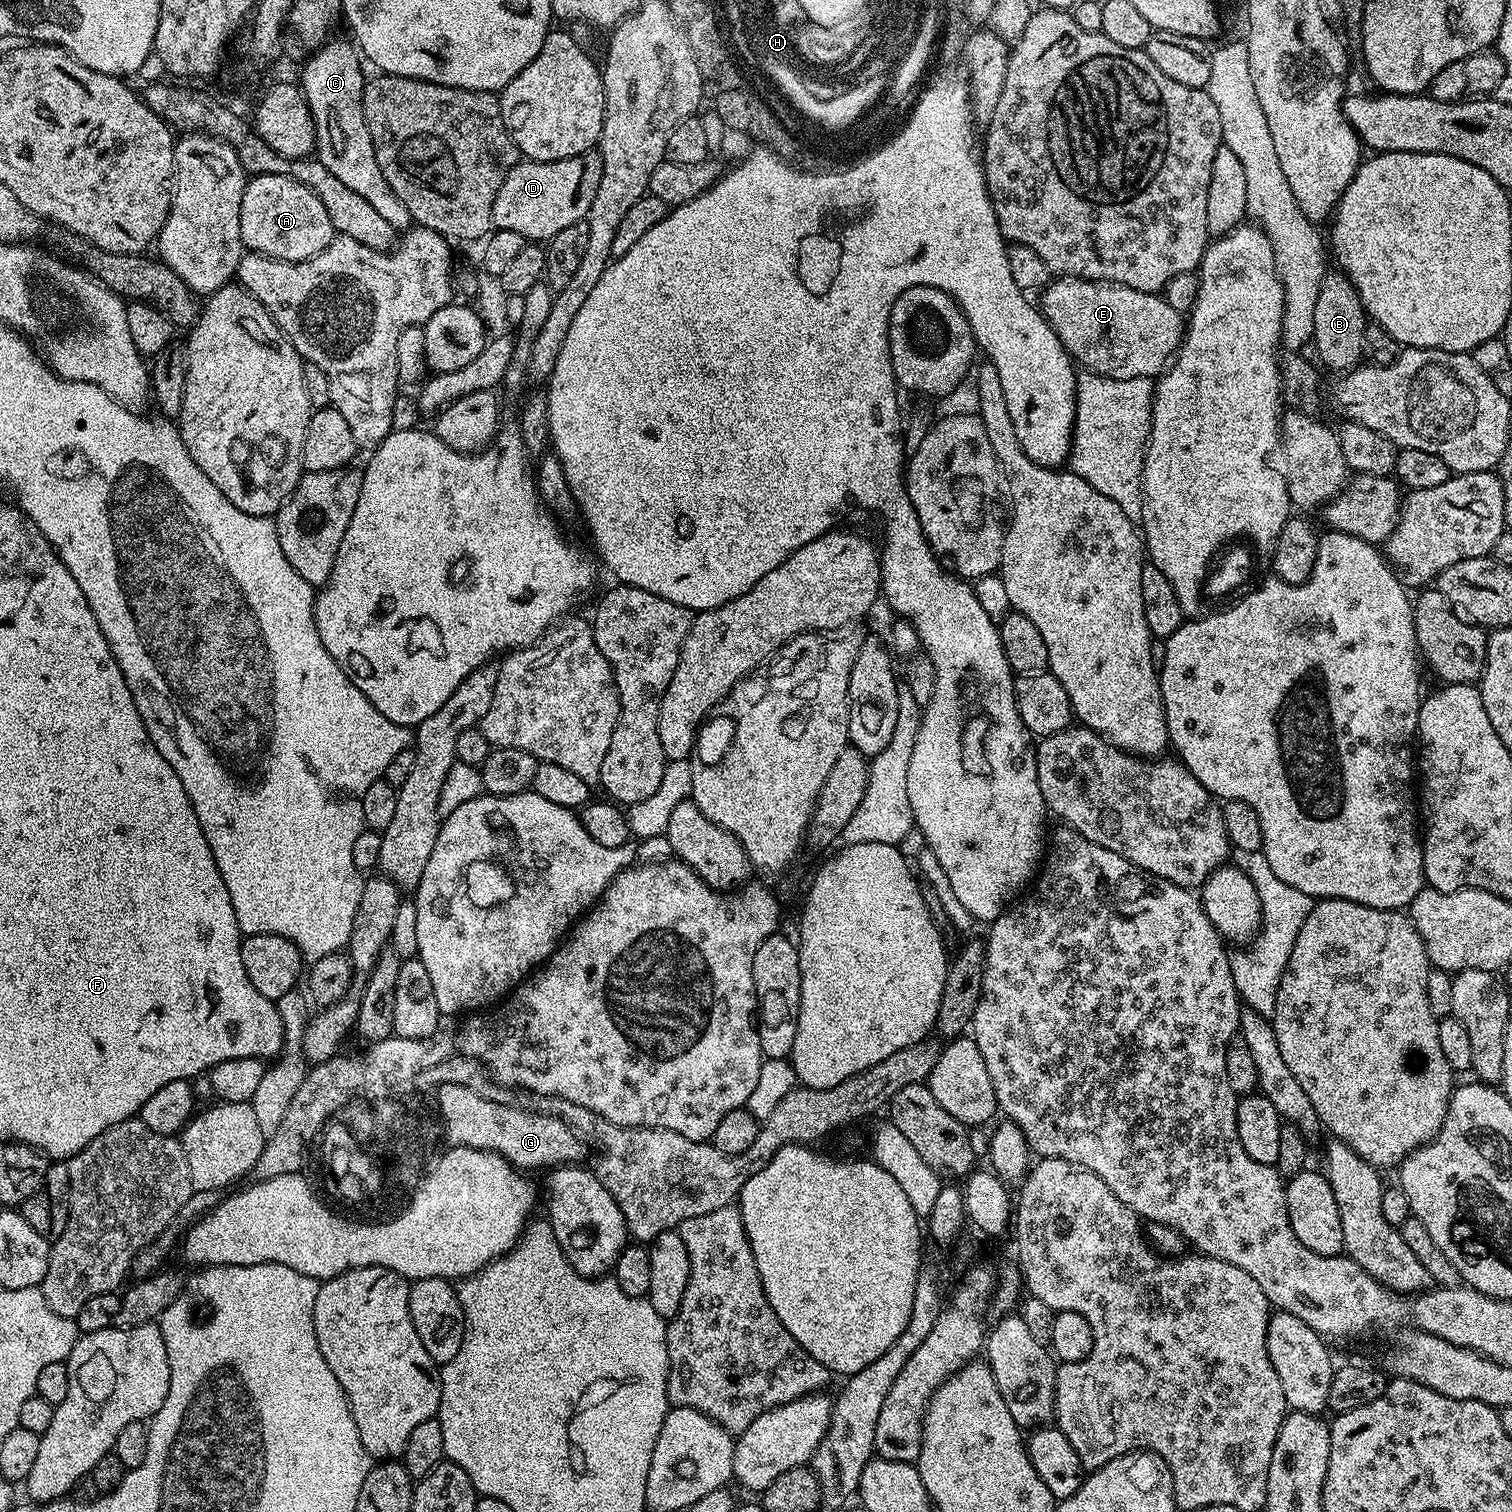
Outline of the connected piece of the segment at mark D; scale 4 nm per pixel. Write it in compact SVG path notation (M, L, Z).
M596 150L565 160L521 159L506 174L502 186L498 186L492 211L492 227L514 230L514 234L522 234L528 242L547 242L554 234L558 234L558 230L566 230L566 226L574 226L587 217L590 202L594 202L594 194L598 194L598 182L602 182L602 158Z

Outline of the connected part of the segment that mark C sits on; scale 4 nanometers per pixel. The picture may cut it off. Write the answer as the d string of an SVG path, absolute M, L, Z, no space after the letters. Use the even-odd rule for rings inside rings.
M329 39L311 53L312 56L304 64L300 72L298 87L303 92L310 106L312 121L316 127L315 155L345 186L350 186L354 194L366 198L370 206L381 218L386 218L390 226L404 230L413 223L412 215L406 210L402 198L390 190L386 178L382 178L382 170L378 166L378 158L374 158L374 142L370 138L370 130L364 121L362 98L366 75L360 69L362 56L354 47L353 41Z

